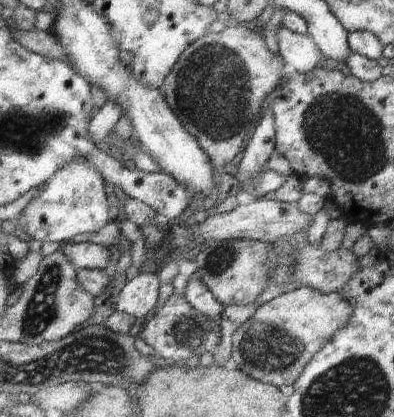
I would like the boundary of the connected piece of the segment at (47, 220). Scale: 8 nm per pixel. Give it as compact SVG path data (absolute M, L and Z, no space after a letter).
M73 159L64 169L52 178L49 185L37 198L31 200L16 218L20 231L42 243L50 242L52 246L71 242L73 237L87 233L97 233L111 222L109 199L105 193L104 178L87 159Z

